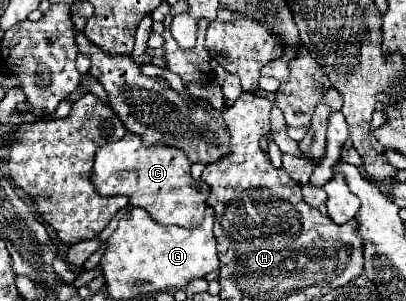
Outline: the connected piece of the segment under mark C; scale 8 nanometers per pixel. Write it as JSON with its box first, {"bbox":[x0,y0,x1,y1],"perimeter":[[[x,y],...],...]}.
{"bbox":[93,131,209,227],"perimeter":[[[127,131],[119,141],[99,147],[95,153],[95,167],[93,167],[93,183],[101,195],[129,195],[133,207],[145,209],[157,223],[161,225],[179,225],[179,227],[197,227],[203,221],[203,211],[207,207],[209,185],[201,179],[191,177],[191,161],[187,155],[169,145],[143,145],[141,135]]]}

